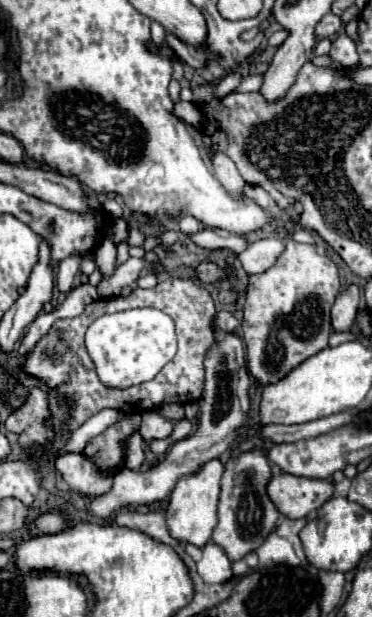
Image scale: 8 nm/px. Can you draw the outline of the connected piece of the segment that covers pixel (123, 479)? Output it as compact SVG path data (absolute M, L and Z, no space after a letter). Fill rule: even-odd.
M214 331L218 345L208 351L208 357L204 361L206 365L206 387L200 397L200 425L196 433L188 439L178 441L166 459L152 467L150 471L132 471L132 469L120 469L114 475L114 487L106 495L96 497L90 503L90 509L96 517L106 519L110 513L120 511L122 507L138 507L138 505L152 505L156 501L162 501L168 497L178 481L178 477L194 473L200 465L204 465L210 459L220 457L226 447L238 437L238 427L248 425L248 409L250 409L250 375L246 371L244 363L244 343L238 335Z

